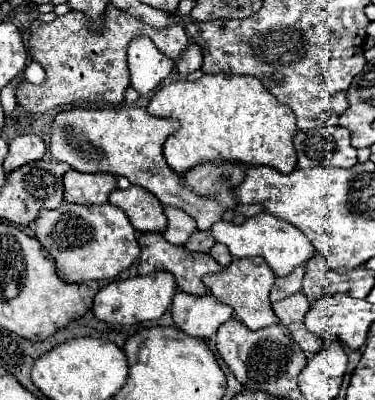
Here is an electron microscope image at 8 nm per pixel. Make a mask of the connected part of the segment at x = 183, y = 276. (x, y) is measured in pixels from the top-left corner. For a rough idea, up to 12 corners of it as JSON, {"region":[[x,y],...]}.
{"region":[[139,234],[139,274],[171,272],[177,286],[203,296],[203,276],[221,266],[209,254]]}

